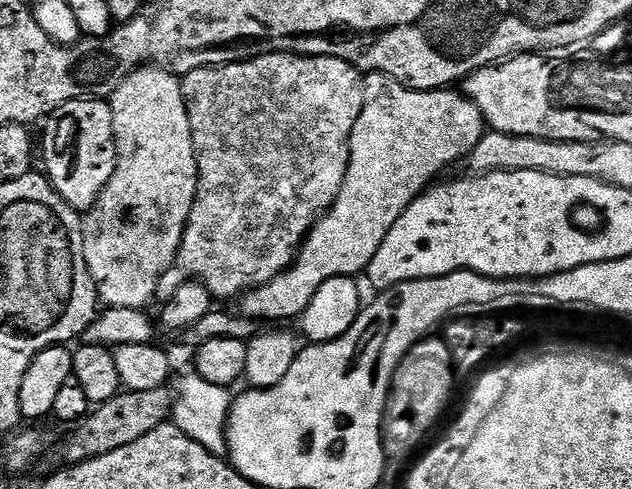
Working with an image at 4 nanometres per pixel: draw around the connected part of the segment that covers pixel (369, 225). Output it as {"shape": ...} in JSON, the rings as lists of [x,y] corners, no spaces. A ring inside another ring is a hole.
{"shape":[[[371,73],[365,87],[366,102],[362,105],[360,116],[352,128],[350,137],[350,163],[344,184],[340,188],[333,206],[314,223],[302,243],[296,259],[282,274],[270,283],[256,287],[245,293],[241,299],[241,313],[245,317],[261,320],[266,324],[282,324],[285,318],[301,319],[302,314],[312,303],[312,298],[326,280],[333,277],[358,276],[370,266],[372,256],[380,252],[384,236],[392,232],[392,224],[400,220],[404,211],[417,200],[435,181],[434,178],[445,166],[467,157],[470,151],[487,133],[488,127],[480,108],[465,93],[454,88],[440,90],[412,90],[387,74]]]}

